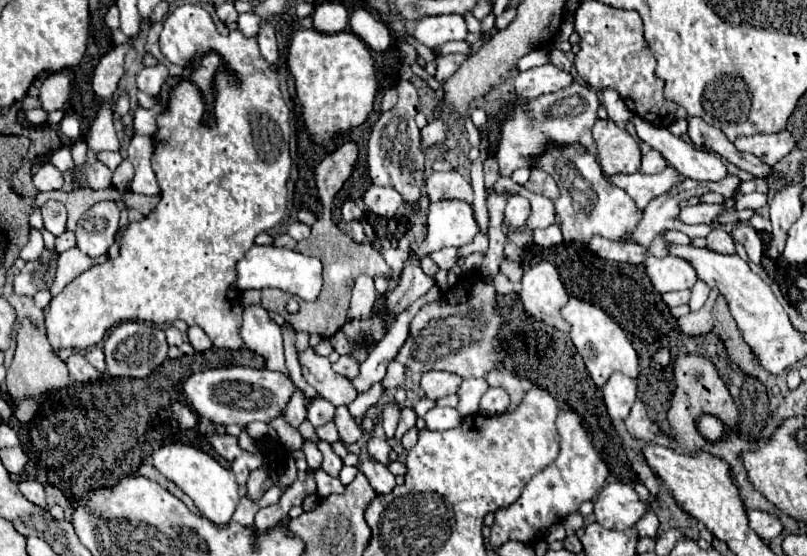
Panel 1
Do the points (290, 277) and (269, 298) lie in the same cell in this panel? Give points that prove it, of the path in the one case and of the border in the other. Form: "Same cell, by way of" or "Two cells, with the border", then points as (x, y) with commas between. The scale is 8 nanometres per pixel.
Two cells, with the border (242, 292), (273, 288), (299, 296), (305, 301), (315, 301), (321, 292), (323, 284), (322, 263), (317, 257), (301, 253)

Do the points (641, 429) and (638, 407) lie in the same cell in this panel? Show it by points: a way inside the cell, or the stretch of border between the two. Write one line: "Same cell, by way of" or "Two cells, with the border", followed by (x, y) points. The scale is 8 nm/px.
Same cell, by way of (634, 418)

